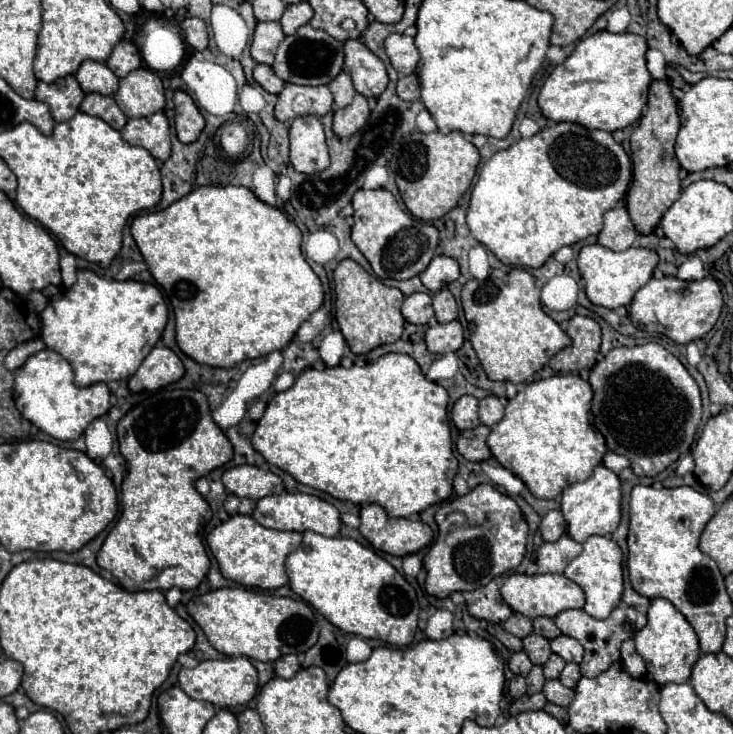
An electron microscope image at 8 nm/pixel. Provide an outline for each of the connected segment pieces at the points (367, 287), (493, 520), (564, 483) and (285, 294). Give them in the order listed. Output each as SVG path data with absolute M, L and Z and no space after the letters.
M342 259L334 271L334 289L336 289L336 321L338 327L354 353L368 353L378 345L394 343L404 331L404 317L400 305L404 295L396 287L386 287L354 259Z
M478 485L468 495L456 497L436 511L438 539L424 557L426 591L448 597L454 591L472 591L488 585L494 577L516 569L526 553L528 525L520 507L492 485Z
M552 375L548 379L534 381L526 385L514 399L506 405L506 415L500 423L496 423L486 439L492 455L498 463L518 475L526 487L538 499L556 499L568 485L584 481L592 475L594 467L602 463L606 449L604 435L596 431L590 423L592 413L592 387L580 375Z
M204 185L204 187L196 187L194 191L190 191L188 195L184 195L182 199L178 199L176 203L172 203L170 207L166 207L164 211L158 213L144 213L134 217L132 225L130 225L132 237L142 253L142 257L146 259L152 277L156 279L156 283L166 291L172 307L174 307L176 341L178 347L192 357L196 363L202 365L210 365L210 367L224 367L230 369L234 365L239 365L244 359L258 359L258 357L266 357L272 351L284 349L296 335L298 327L322 305L324 301L324 289L322 283L318 279L318 275L312 271L312 267L306 263L302 251L300 251L300 243L302 243L302 233L296 227L294 221L290 221L278 207L270 207L266 203L262 203L248 187L236 187L236 185L226 185L226 187L218 187L218 185Z

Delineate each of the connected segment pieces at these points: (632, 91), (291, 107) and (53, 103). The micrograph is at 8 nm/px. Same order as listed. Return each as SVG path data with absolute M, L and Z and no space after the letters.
M598 31L582 39L574 53L550 73L540 89L538 105L544 117L610 133L632 125L642 115L646 91L652 81L644 57L646 49L646 39L634 33L614 35L610 31Z
M286 83L284 91L278 95L276 103L276 119L290 123L302 115L326 115L332 109L332 93L326 85L308 87L308 85L294 85Z
M66 75L50 85L38 81L36 99L50 107L54 121L68 121L72 119L72 115L78 113L78 107L84 99L84 91L80 89L74 75Z

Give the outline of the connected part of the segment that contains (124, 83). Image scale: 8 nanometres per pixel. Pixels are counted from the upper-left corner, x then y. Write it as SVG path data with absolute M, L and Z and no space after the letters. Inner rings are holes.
M140 67L120 79L120 89L114 99L126 117L148 117L162 111L166 105L162 79L146 67Z

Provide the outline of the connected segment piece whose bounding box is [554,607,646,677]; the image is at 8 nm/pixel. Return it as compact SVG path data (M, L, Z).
M616 607L608 619L598 621L598 619L590 617L582 609L568 609L568 611L562 611L554 621L556 621L558 629L564 635L570 635L570 637L574 635L574 639L578 639L582 643L582 647L586 649L584 651L586 655L584 655L584 659L580 663L582 675L584 677L596 677L602 671L606 671L614 661L620 659L620 646L622 645L622 641L634 637L636 631L640 631L646 625L646 615L640 613L634 607Z

